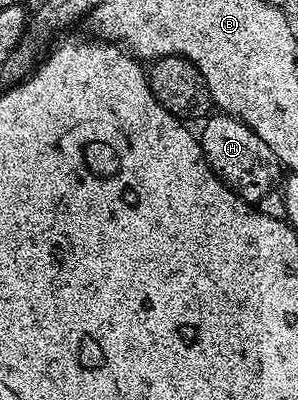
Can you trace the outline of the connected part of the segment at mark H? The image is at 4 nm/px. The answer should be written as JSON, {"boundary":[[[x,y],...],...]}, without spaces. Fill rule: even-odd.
{"boundary":[[[212,114],[203,121],[204,129],[199,129],[198,139],[204,152],[206,162],[214,170],[214,174],[234,194],[238,194],[249,202],[260,202],[264,195],[276,184],[276,175],[282,172],[280,159],[246,126],[233,116]],[[205,123],[205,124],[204,124]]]}

